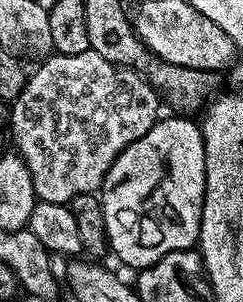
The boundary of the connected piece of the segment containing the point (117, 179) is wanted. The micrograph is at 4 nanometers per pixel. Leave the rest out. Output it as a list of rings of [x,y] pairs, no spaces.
[[[187,115],[164,116],[156,121],[153,128],[141,139],[137,139],[124,151],[113,163],[113,167],[107,172],[107,178],[103,181],[101,200],[105,211],[105,223],[107,224],[107,239],[112,254],[116,253],[132,271],[147,269],[157,264],[165,255],[173,251],[192,248],[199,240],[199,228],[201,227],[201,211],[203,210],[203,196],[205,195],[205,143],[203,142],[203,130],[198,120]]]

